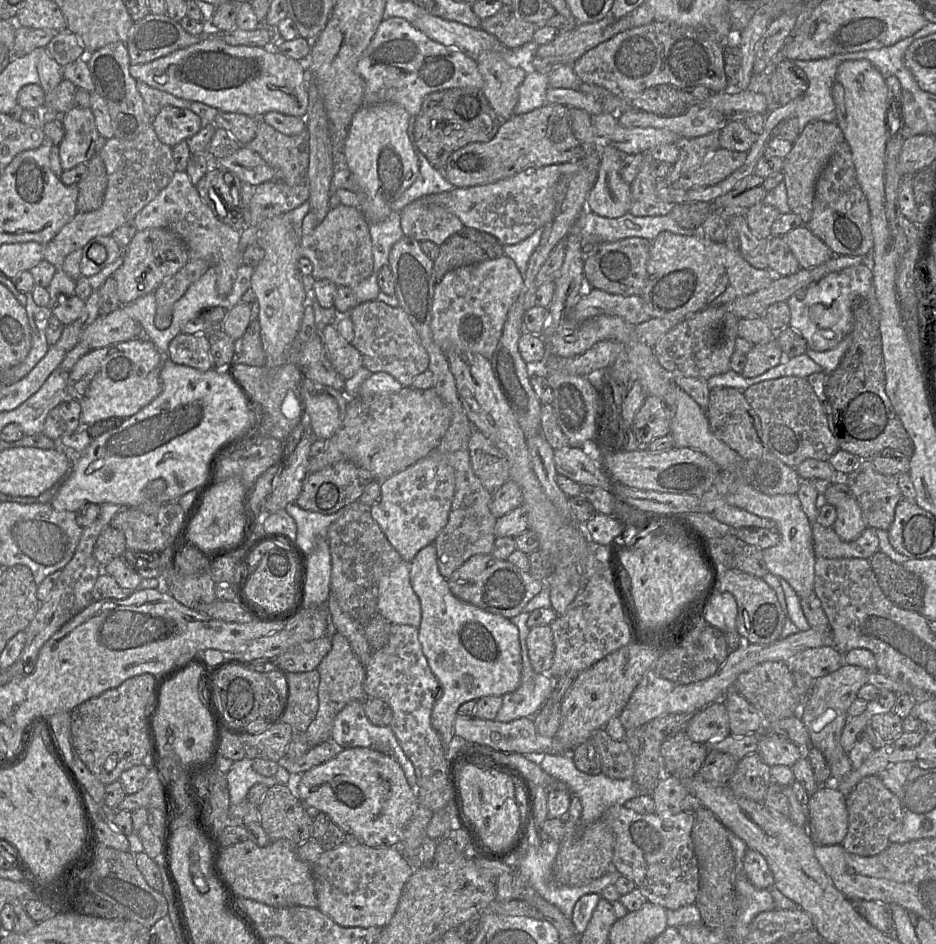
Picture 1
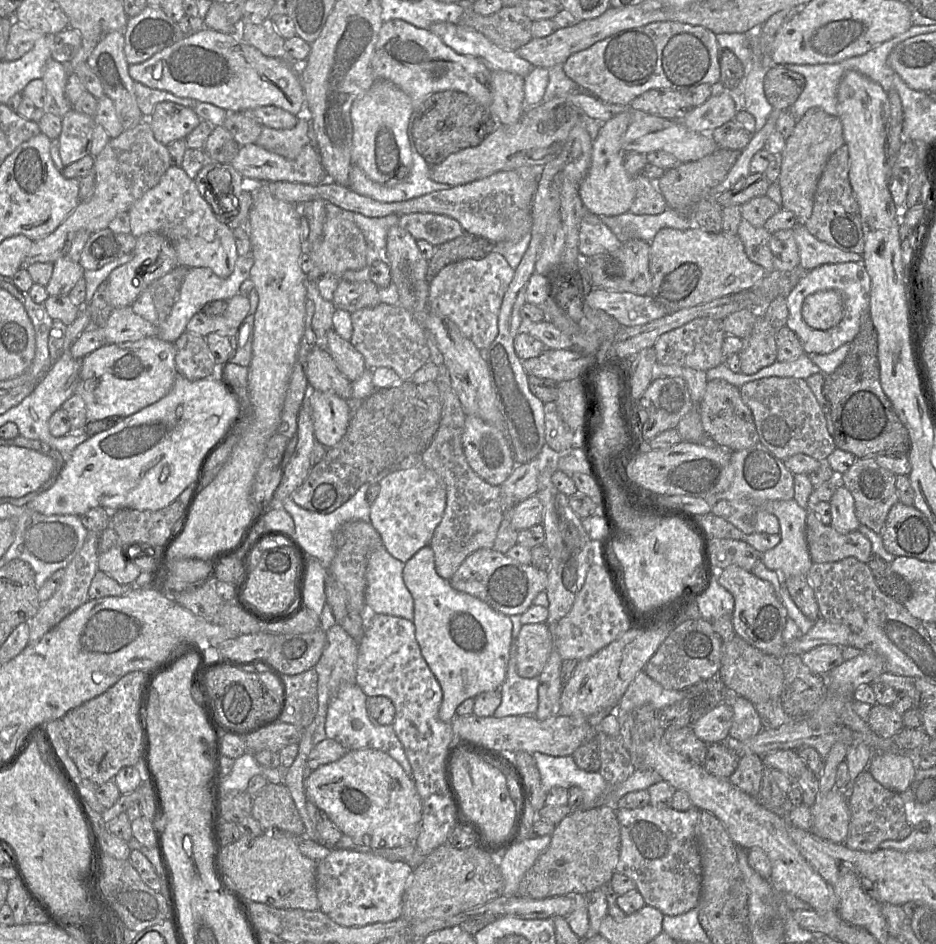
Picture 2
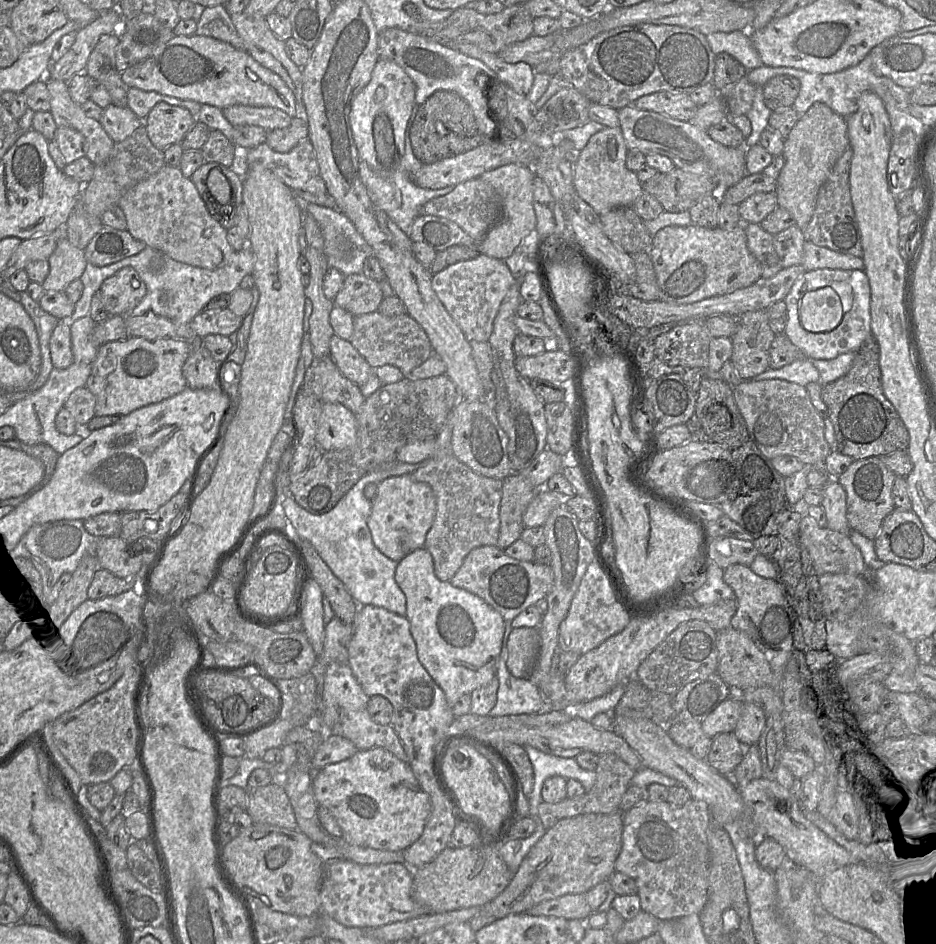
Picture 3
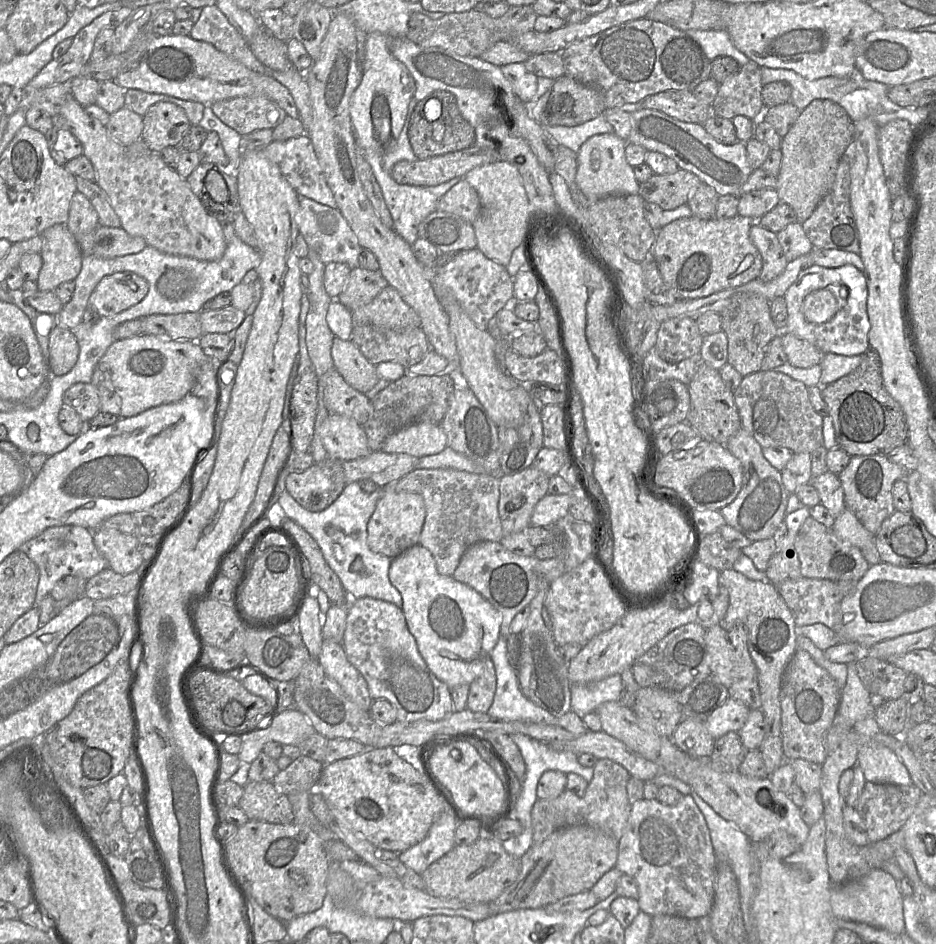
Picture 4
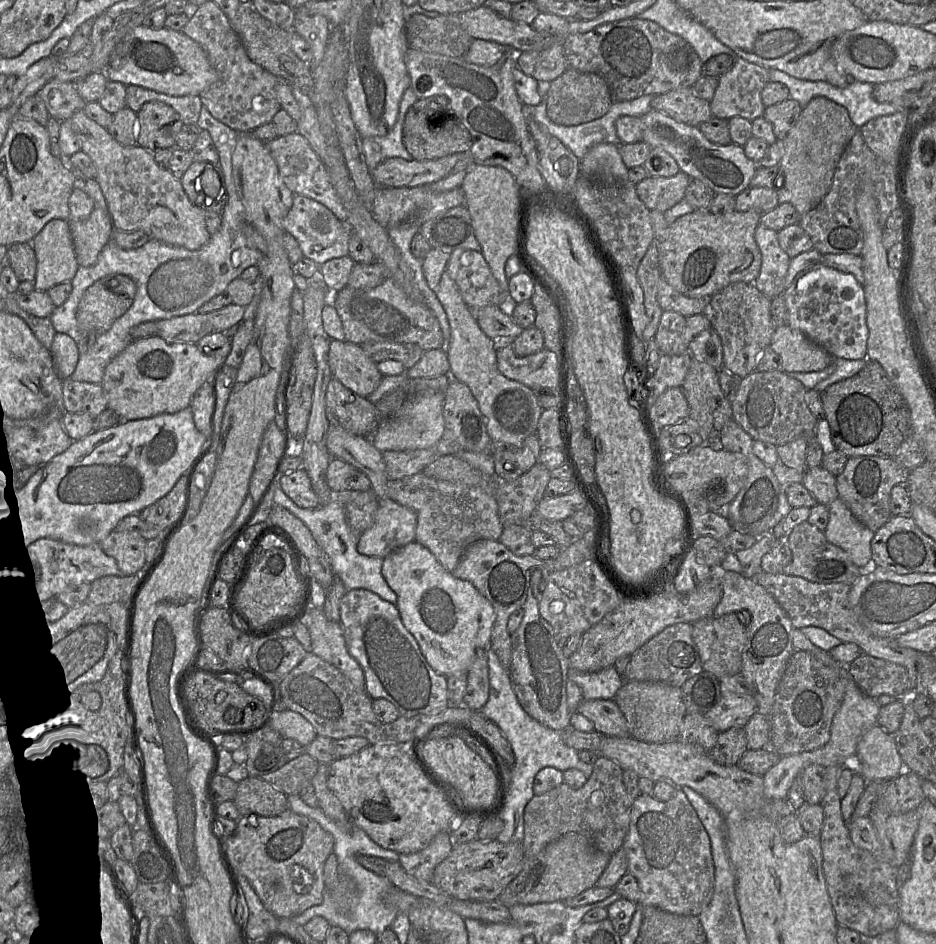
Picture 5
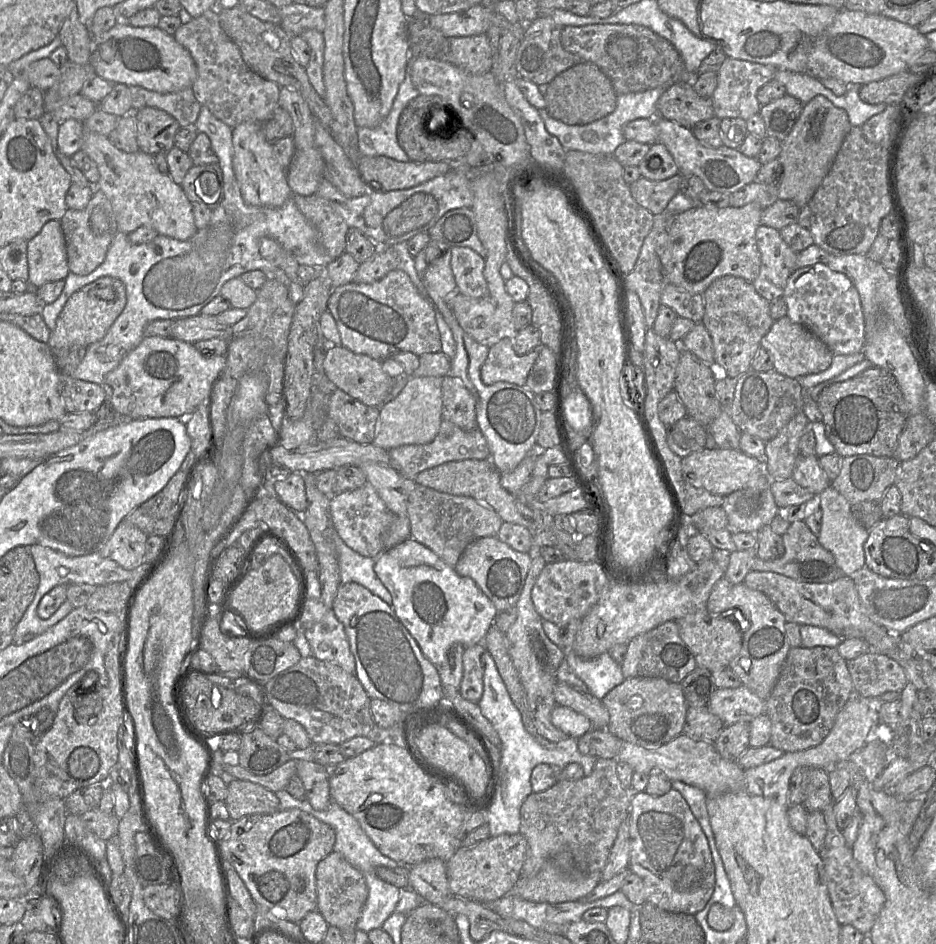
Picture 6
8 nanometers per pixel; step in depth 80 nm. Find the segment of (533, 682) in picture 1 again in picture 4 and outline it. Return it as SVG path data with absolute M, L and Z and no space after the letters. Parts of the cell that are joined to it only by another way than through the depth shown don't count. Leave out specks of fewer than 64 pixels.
M500 635L491 652L490 660L495 667L497 686L493 703L487 714L505 721L554 724L555 717L534 704L521 691L516 669L508 660L507 639Z

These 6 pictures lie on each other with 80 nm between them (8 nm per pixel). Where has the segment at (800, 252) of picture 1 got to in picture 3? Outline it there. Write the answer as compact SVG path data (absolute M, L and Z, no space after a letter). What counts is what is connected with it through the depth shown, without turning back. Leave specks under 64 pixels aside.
M806 240L803 246L801 265L805 271L823 268L864 271L861 257L842 254L827 247L818 246L809 240Z

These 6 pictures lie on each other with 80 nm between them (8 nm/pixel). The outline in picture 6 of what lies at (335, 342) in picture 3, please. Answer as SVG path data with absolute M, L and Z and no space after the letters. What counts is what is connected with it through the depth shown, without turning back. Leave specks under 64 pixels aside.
M329 345L323 371L332 384L367 406L380 407L387 401L394 378L387 375L381 362L364 354L354 353L341 345Z

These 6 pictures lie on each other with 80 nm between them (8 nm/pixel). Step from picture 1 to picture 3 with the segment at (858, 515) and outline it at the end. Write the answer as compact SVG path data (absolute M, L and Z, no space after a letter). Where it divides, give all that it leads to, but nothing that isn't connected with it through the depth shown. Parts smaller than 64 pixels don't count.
M838 478L831 479L823 487L821 506L824 508L827 515L827 528L849 535L850 528L847 520L846 492L838 482Z

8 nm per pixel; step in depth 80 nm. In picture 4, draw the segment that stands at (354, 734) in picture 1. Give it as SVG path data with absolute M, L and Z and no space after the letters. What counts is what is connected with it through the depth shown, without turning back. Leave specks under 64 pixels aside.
M323 639L318 662L325 673L334 679L345 694L361 709L370 711L372 700L361 673L348 661L342 643Z

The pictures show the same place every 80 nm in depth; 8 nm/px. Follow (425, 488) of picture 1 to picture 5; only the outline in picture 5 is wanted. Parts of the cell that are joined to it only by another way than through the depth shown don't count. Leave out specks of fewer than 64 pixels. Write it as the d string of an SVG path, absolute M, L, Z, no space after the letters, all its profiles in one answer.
M390 498L379 499L373 524L360 536L357 551L361 555L384 559L391 552L415 541L415 512Z

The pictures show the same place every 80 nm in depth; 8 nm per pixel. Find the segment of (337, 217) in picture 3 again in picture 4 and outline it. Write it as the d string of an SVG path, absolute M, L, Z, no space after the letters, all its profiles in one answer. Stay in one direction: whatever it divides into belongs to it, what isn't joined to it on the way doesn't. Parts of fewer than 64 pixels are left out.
M299 197L296 223L299 234L304 237L308 247L317 250L323 263L344 263L351 269L358 267L359 254L363 248L337 208L331 208L306 197Z

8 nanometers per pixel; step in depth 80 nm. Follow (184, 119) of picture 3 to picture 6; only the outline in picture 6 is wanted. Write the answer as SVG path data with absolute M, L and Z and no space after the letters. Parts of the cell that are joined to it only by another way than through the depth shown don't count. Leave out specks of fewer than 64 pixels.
M143 107L133 115L140 151L153 156L167 153L175 147L175 135L181 126L174 117L154 107Z

